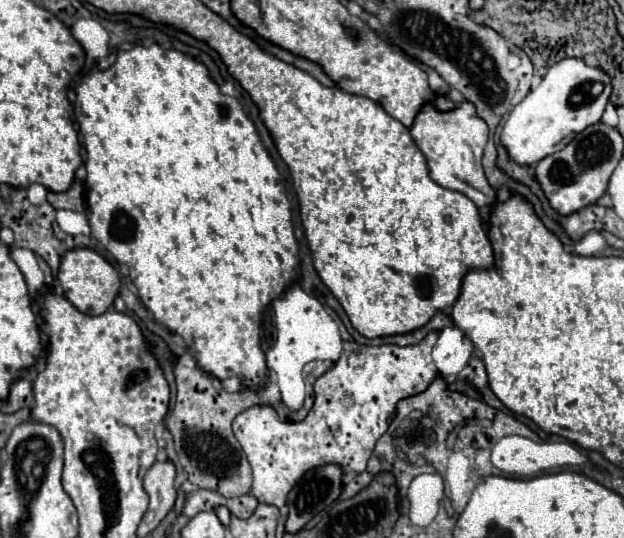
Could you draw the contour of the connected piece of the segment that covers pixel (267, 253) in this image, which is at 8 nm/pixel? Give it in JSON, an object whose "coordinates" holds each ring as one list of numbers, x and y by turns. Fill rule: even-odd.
{"coordinates":[[133,45,129,51,117,51,115,63,111,67,97,69,97,65,93,65,91,71,81,77,81,81,75,85,75,95,77,99,73,103,73,113,87,151,85,201,91,235,105,249,109,249,119,263,129,267,129,277,139,289,139,297,145,307,153,313,155,321,183,337,185,345,197,353,197,363,203,371,215,375,221,381,233,375,243,375,243,387,259,385,267,373,265,353,261,349,261,313,267,309,273,297,279,297,291,285,291,281,297,281,299,247,291,225,291,205,283,193,279,171,263,147,253,121,243,113,243,107,235,97,227,97,219,91,219,85,209,77,209,71,203,63,181,51,163,49,161,45]]}

